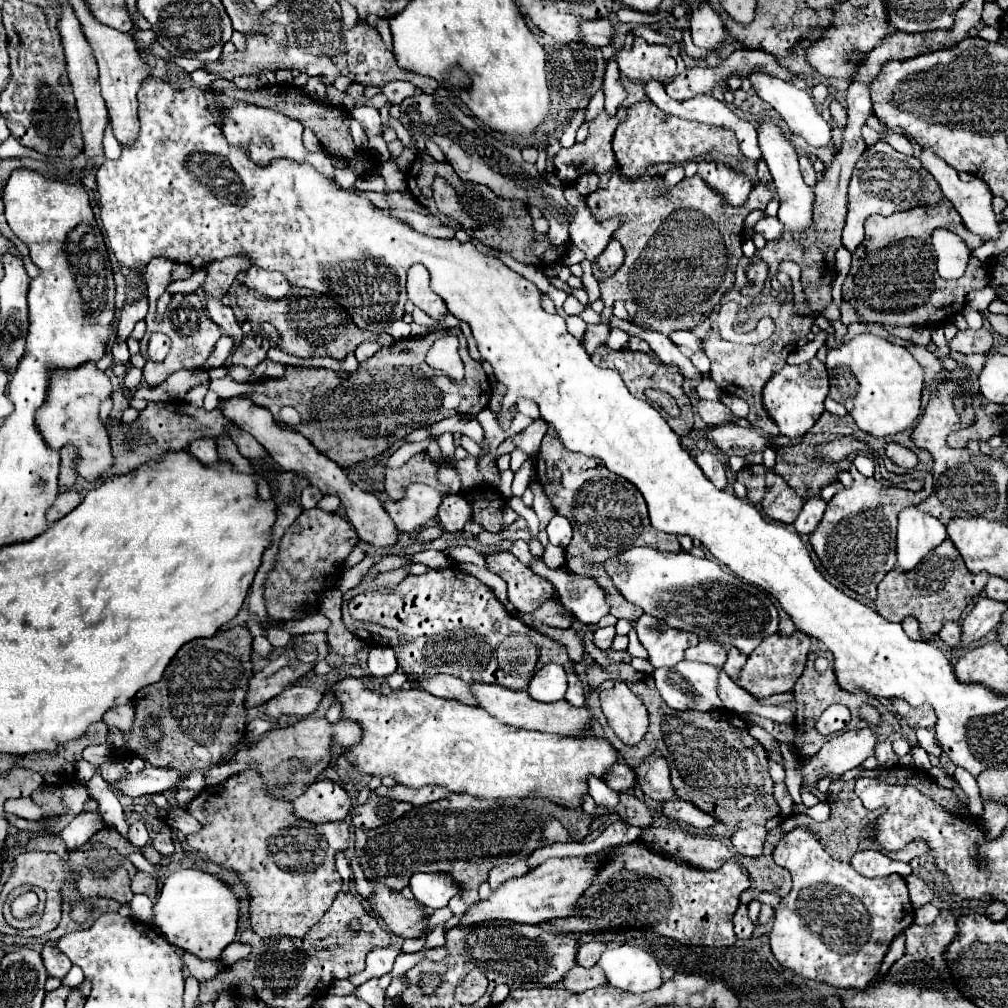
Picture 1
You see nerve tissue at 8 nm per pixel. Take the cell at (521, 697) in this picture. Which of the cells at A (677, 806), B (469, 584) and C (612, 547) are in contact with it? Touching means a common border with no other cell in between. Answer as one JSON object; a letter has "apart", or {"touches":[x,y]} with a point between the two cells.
{"A":"apart","B":{"touches":[497,684]},"C":"apart"}

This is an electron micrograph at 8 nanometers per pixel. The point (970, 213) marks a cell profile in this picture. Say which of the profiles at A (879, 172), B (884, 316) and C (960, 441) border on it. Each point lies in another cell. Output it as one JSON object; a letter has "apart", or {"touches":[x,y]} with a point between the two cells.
{"A":{"touches":[933,177]},"B":{"touches":[962,220]},"C":"apart"}

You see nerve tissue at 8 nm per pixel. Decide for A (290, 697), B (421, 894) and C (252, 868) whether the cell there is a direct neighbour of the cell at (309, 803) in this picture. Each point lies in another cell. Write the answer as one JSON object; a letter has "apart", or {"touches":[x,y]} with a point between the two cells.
{"A":"apart","B":"apart","C":{"touches":[312,822]}}

